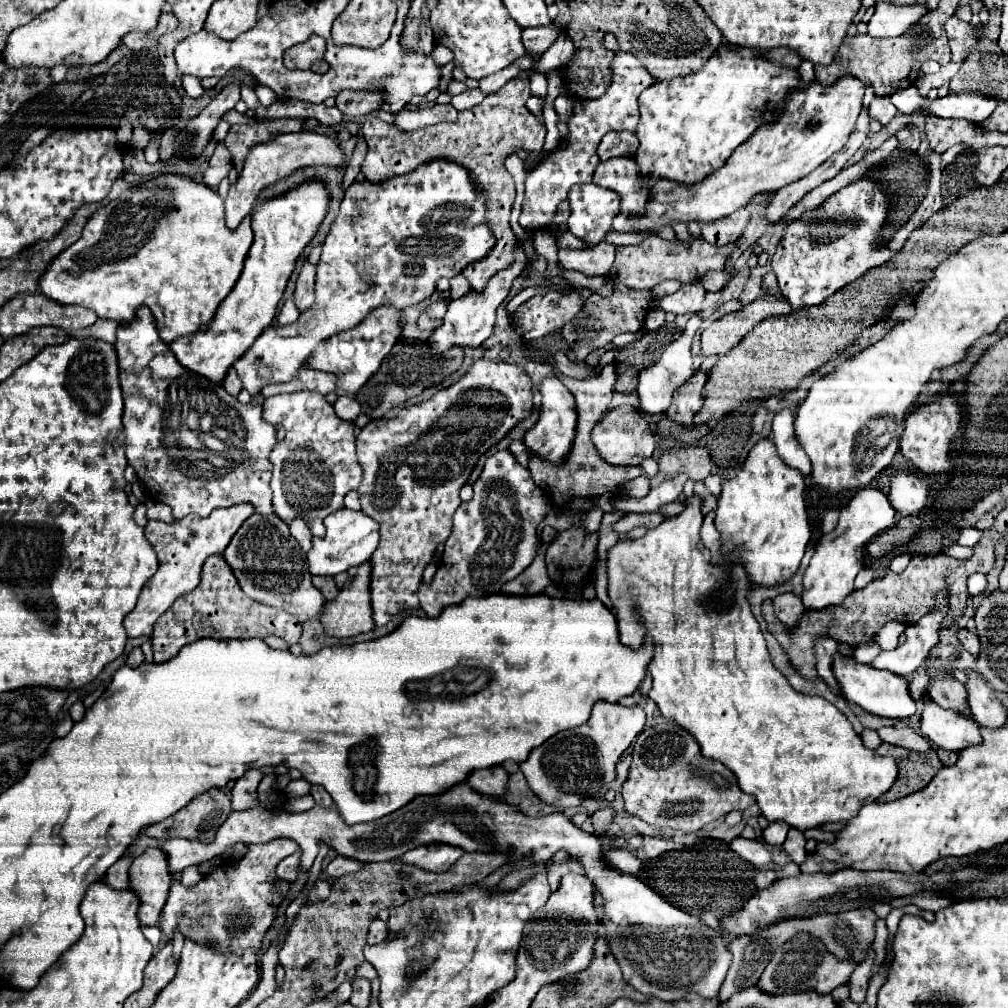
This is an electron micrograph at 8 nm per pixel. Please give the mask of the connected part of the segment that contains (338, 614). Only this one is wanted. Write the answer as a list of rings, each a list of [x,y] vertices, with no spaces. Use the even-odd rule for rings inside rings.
[[[363,562],[359,572],[345,582],[339,596],[325,604],[321,624],[329,636],[353,638],[373,630],[375,624],[371,620],[371,600],[367,592],[369,568],[371,566]]]

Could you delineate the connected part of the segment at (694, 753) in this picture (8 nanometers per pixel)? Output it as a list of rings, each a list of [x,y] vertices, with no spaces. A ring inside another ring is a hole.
[[[663,722],[663,724],[657,724],[657,726],[645,728],[637,736],[635,746],[633,746],[633,762],[631,762],[629,776],[623,784],[621,794],[623,794],[623,800],[625,800],[625,810],[629,814],[639,816],[647,824],[669,826],[669,828],[677,828],[681,832],[697,832],[705,824],[723,818],[731,810],[745,810],[755,802],[753,796],[745,794],[737,786],[737,780],[735,780],[731,770],[723,768],[715,760],[703,758],[695,738],[687,730],[683,730],[683,728],[679,728],[677,724],[671,724],[671,722]]]

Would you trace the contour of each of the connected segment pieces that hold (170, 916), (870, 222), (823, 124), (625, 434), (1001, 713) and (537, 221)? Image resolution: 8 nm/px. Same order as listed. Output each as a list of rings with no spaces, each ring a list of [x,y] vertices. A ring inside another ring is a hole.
[[[287,838],[271,840],[269,844],[253,844],[243,860],[237,864],[223,864],[215,868],[211,874],[201,878],[201,882],[193,888],[185,888],[173,882],[169,900],[163,908],[163,916],[159,928],[169,934],[169,944],[173,936],[173,928],[179,926],[185,936],[199,942],[213,942],[219,948],[227,948],[233,952],[243,952],[243,948],[261,948],[265,932],[273,924],[273,904],[281,904],[281,896],[271,886],[275,876],[275,866],[287,858],[289,854],[297,852],[299,846]],[[181,912],[185,914],[179,922]]]
[[[863,176],[785,226],[771,266],[779,290],[791,302],[793,310],[821,304],[839,288],[863,276],[869,268],[893,258],[895,252],[881,238],[889,206],[889,196],[883,192],[881,184],[871,180],[871,176]]]
[[[845,74],[833,84],[825,86],[819,80],[809,84],[803,90],[787,92],[787,100],[783,104],[781,116],[773,124],[759,126],[749,140],[745,140],[727,162],[705,176],[695,184],[681,184],[675,180],[659,178],[651,188],[651,200],[647,204],[647,212],[635,230],[653,232],[659,226],[667,226],[673,220],[679,222],[709,222],[745,206],[753,194],[763,194],[771,190],[779,190],[809,172],[813,172],[819,164],[823,164],[831,154],[841,150],[849,134],[855,128],[857,116],[863,108],[863,92],[865,84],[853,74]]]
[[[615,408],[611,410],[595,428],[593,428],[593,444],[597,446],[597,452],[609,462],[609,464],[641,464],[641,458],[647,458],[653,454],[655,448],[651,448],[651,430],[649,422],[643,418],[637,410],[625,410]]]
[[[967,670],[965,674],[967,674],[967,684],[965,684],[967,702],[975,722],[987,728],[999,728],[1007,720],[1007,710],[975,670]]]
[[[619,52],[617,58],[613,60],[613,78],[609,90],[597,98],[597,100],[579,100],[575,102],[575,112],[573,120],[569,120],[569,136],[566,137],[564,146],[558,146],[543,159],[543,164],[539,168],[533,168],[527,174],[525,180],[525,200],[523,200],[523,212],[519,218],[519,224],[523,228],[531,230],[543,230],[545,226],[551,224],[553,214],[557,212],[557,206],[567,200],[567,192],[575,184],[591,182],[593,172],[597,168],[600,159],[597,155],[597,146],[601,138],[607,132],[613,130],[637,130],[639,124],[639,108],[637,108],[637,98],[639,94],[649,88],[655,80],[647,72],[647,68],[633,56],[633,54],[623,54]]]

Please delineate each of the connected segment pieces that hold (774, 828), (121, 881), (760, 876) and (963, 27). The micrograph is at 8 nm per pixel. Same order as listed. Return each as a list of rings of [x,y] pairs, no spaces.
[[[769,822],[767,828],[763,830],[763,840],[767,844],[775,844],[775,846],[781,846],[787,838],[787,832],[789,832],[789,826],[785,822]]]
[[[131,854],[121,856],[109,870],[107,870],[107,884],[111,884],[117,890],[129,888],[129,866],[133,862]]]
[[[759,870],[753,882],[755,882],[757,888],[767,888],[775,880],[775,876],[777,876],[775,870]]]
[[[951,16],[945,24],[947,36],[949,36],[949,46],[951,46],[951,62],[963,62],[965,56],[977,46],[977,36],[983,32],[983,24],[977,28],[969,22],[959,20],[957,16]]]

